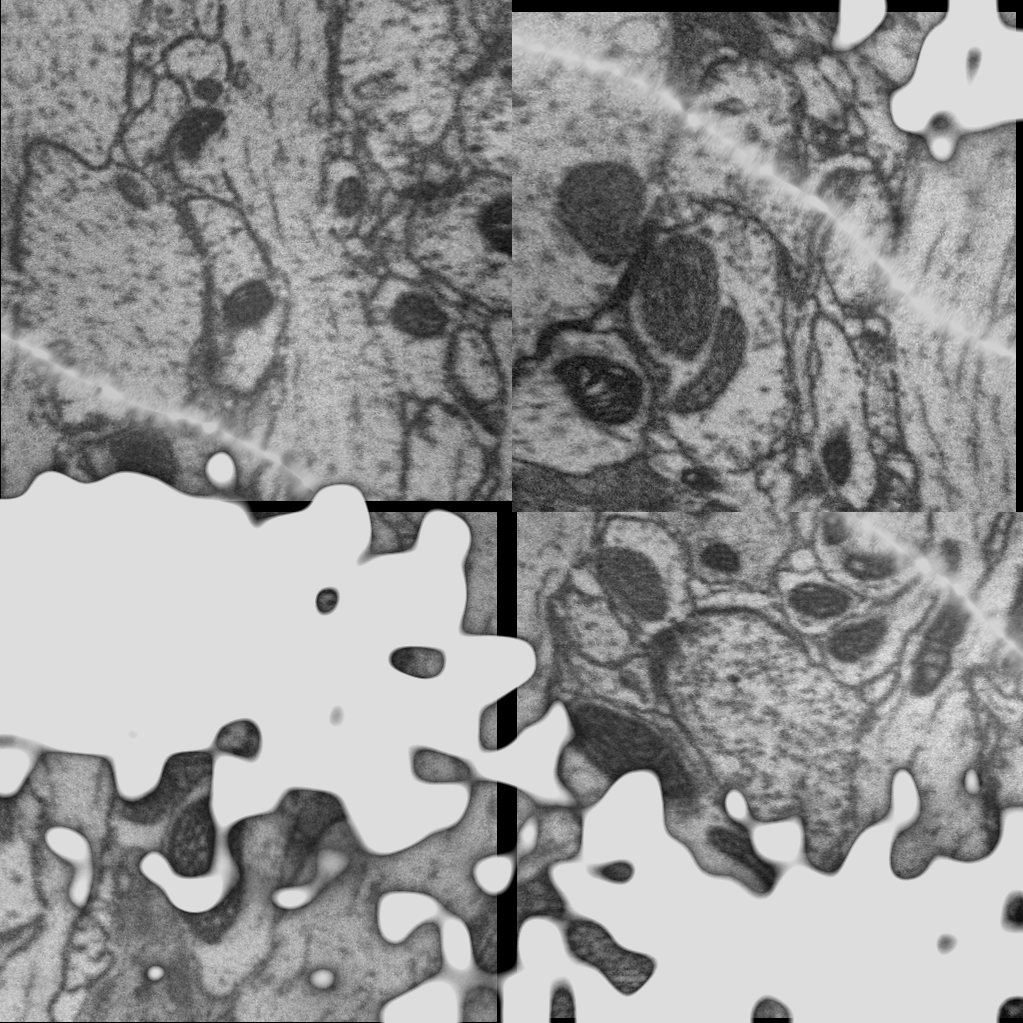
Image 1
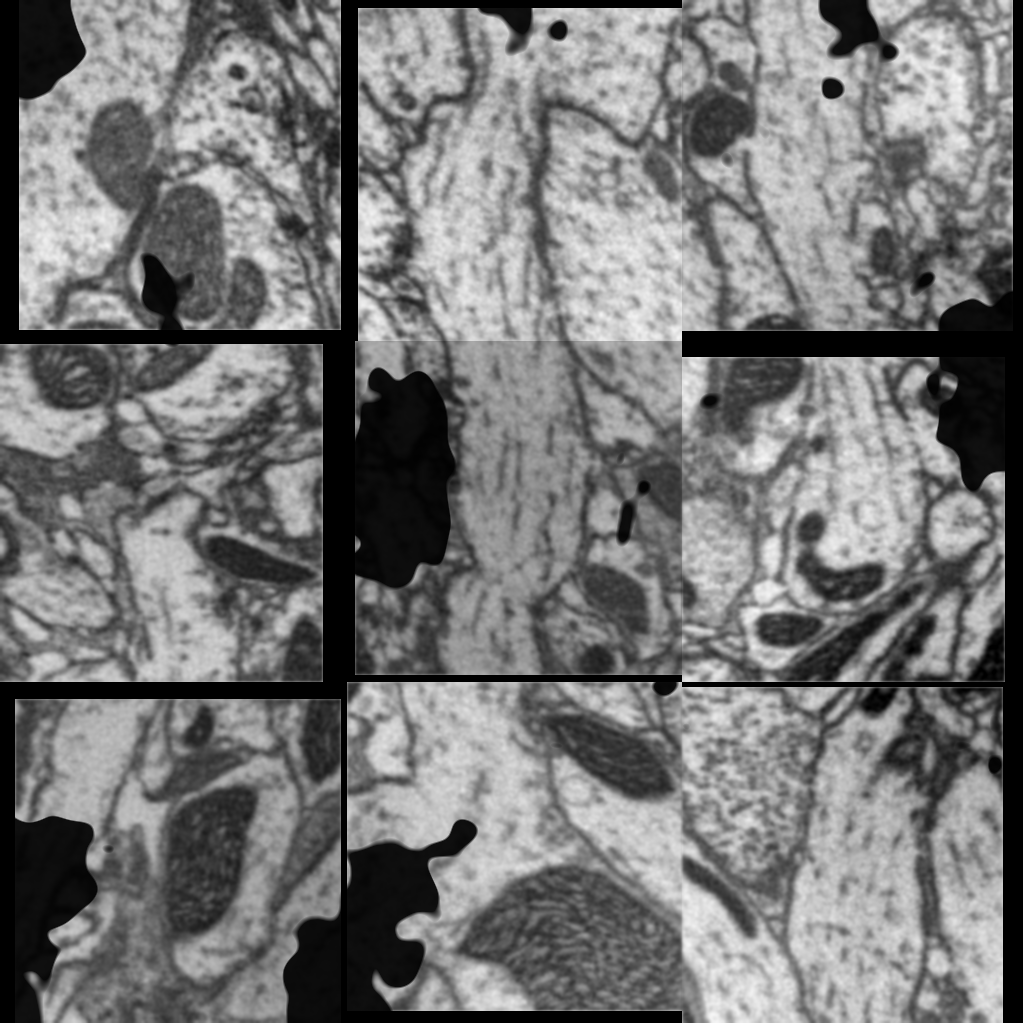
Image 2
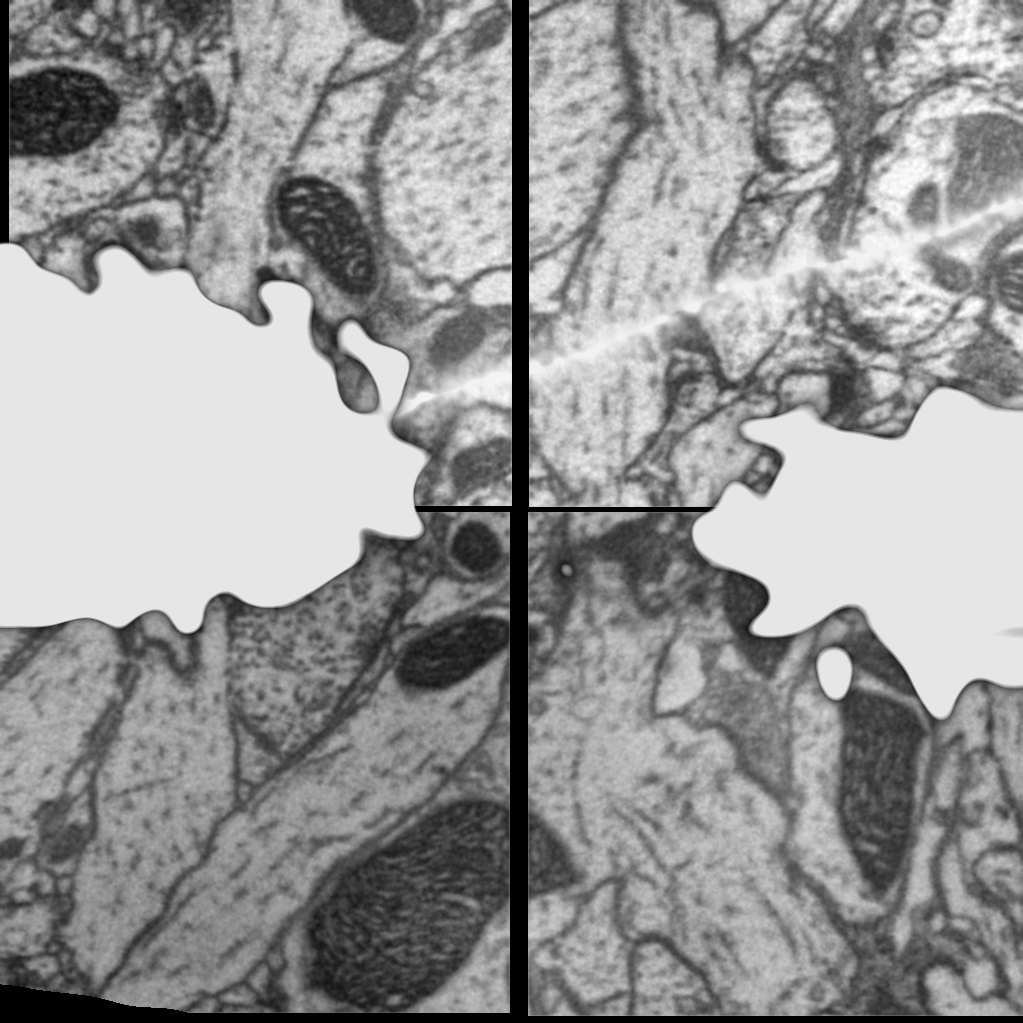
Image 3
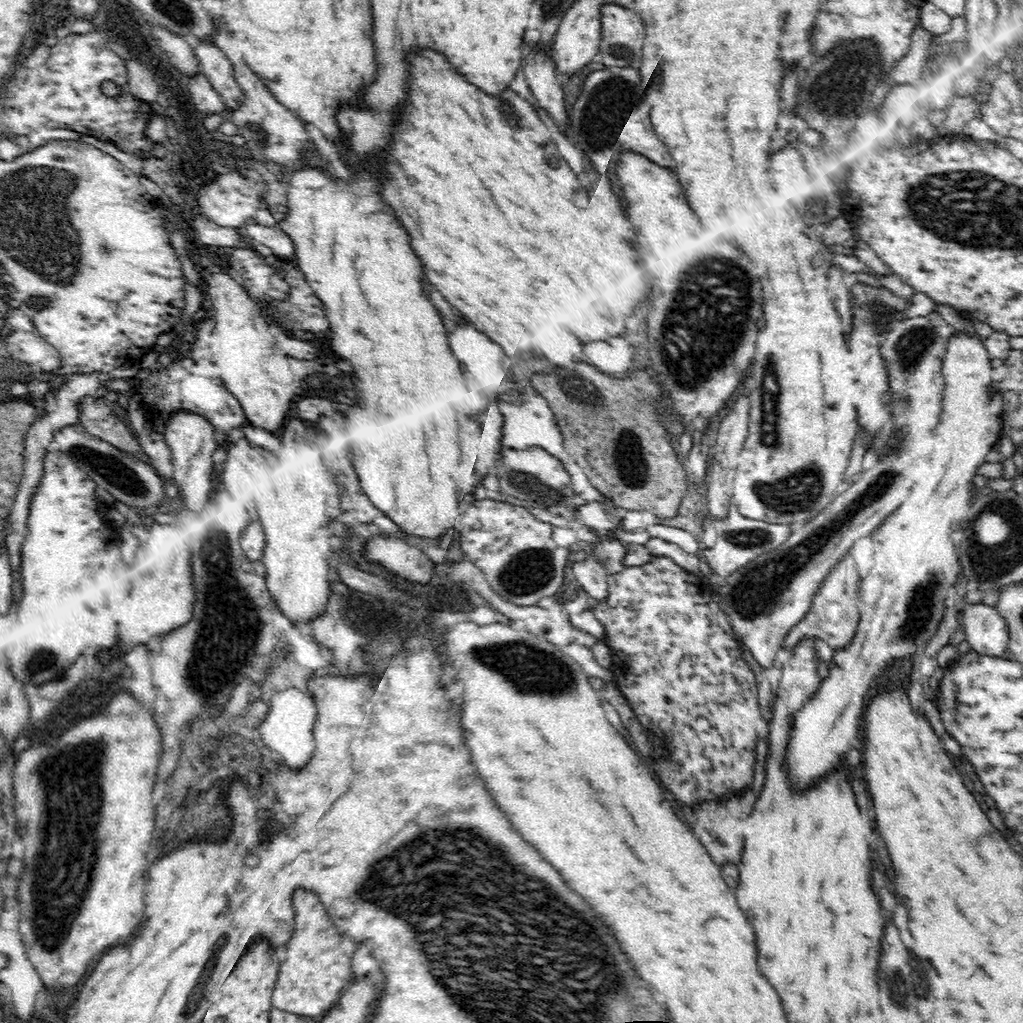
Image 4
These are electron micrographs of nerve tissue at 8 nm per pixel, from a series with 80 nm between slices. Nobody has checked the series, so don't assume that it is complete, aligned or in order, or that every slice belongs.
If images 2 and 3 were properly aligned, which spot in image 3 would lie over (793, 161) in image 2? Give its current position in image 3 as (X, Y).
(293, 24)

